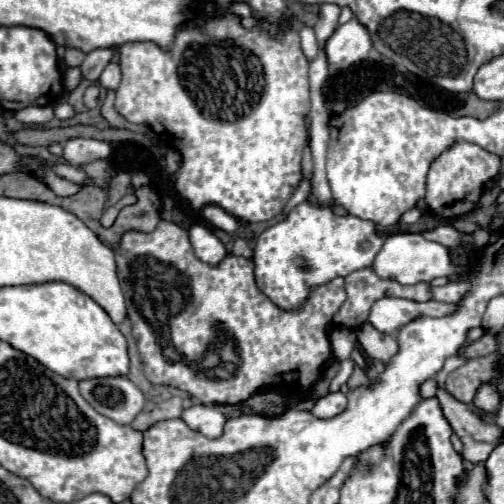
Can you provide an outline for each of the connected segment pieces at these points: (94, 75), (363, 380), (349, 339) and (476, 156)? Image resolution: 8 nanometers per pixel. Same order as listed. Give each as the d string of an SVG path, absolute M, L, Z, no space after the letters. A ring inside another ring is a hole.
M112 47L108 49L94 49L90 53L86 53L86 59L84 63L80 65L82 67L82 77L90 79L90 81L96 81L100 77L100 73L104 71L104 67L110 63L110 59L114 57L114 51Z
M354 365L354 371L352 371L350 379L348 379L348 387L354 389L354 387L360 387L360 385L368 385L368 377L358 365Z
M336 327L329 335L330 345L332 345L332 356L336 361L350 359L350 351L356 345L356 333L352 329Z
M460 143L452 149L446 149L428 171L428 189L426 189L426 203L432 211L442 217L460 217L472 211L480 199L480 195L496 185L496 175L500 171L500 157L480 149L478 145Z

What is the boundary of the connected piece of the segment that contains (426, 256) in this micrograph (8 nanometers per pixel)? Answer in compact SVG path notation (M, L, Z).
M394 233L384 239L382 249L376 253L372 261L372 269L382 279L394 279L402 285L414 285L422 281L432 281L434 277L454 277L462 275L464 271L450 261L450 251L434 241L424 239L418 233Z

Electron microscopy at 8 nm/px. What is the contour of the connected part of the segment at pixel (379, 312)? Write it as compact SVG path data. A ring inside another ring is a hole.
M382 297L370 309L370 321L380 333L394 333L400 325L416 317L442 317L452 313L454 305L444 305L440 301L410 301L400 297Z

